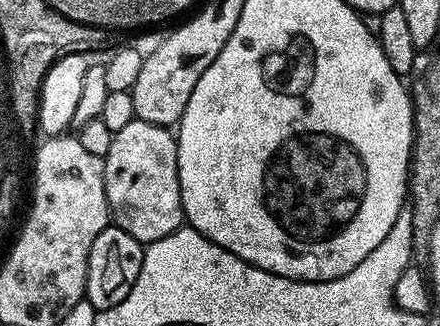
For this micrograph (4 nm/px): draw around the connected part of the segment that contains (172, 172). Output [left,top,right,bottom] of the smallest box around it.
[104,118,183,244]

